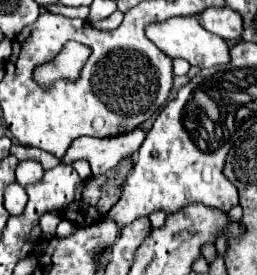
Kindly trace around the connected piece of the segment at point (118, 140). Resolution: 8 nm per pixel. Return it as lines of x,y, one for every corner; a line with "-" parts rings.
137,128
133,132
113,136
113,138
91,138
79,136
71,142
65,156
61,158
63,164
73,164
75,160
87,160
91,166
93,176
105,174
115,168
125,158
133,156
145,140
145,130

